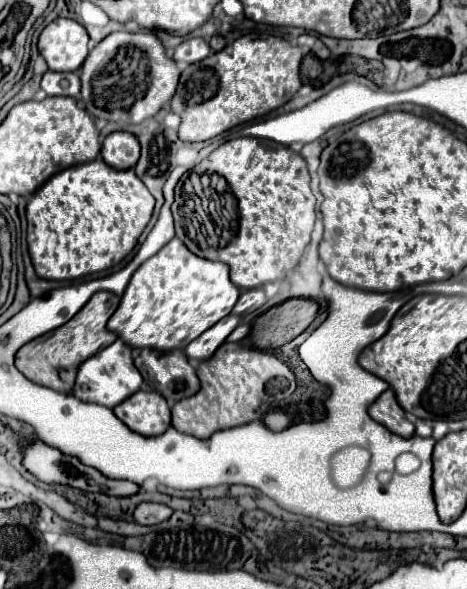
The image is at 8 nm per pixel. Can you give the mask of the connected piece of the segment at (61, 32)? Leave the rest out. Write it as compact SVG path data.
M59 19L39 35L39 53L51 71L77 71L89 53L87 41L83 25L73 19Z

